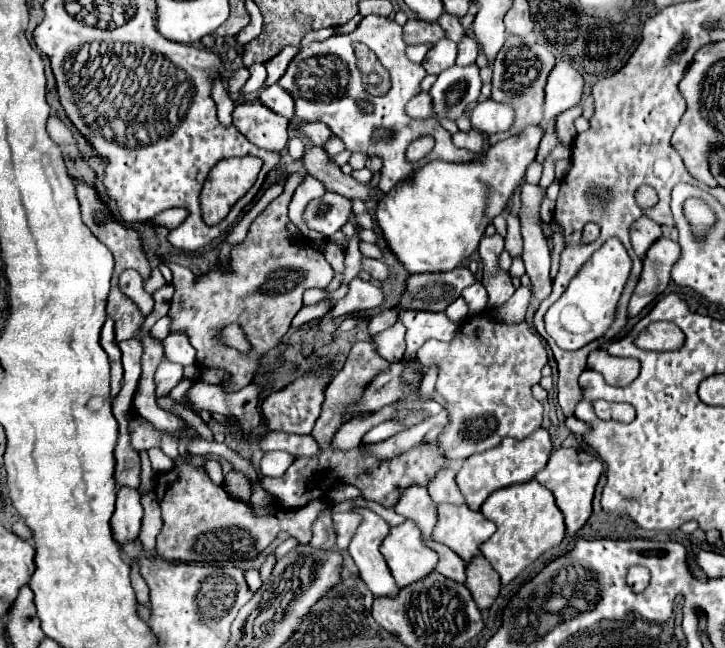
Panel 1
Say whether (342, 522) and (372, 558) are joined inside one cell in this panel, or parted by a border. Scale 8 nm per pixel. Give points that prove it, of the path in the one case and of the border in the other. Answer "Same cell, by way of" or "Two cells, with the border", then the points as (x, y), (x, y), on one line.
Two cells, with the border (348, 550), (352, 537), (355, 535), (357, 528), (359, 528), (359, 526), (363, 523), (363, 517), (358, 512), (354, 511)

